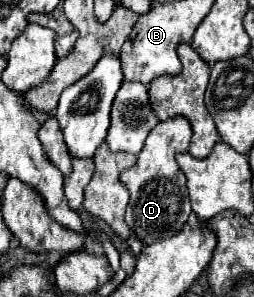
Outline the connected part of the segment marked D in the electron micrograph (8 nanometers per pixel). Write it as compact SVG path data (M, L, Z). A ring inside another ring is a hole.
M173 117L161 121L147 137L137 163L121 173L121 183L129 189L131 201L127 205L127 225L143 245L173 237L183 229L191 215L191 201L187 193L187 181L181 173L175 155L187 151L191 143L191 123L187 117Z

